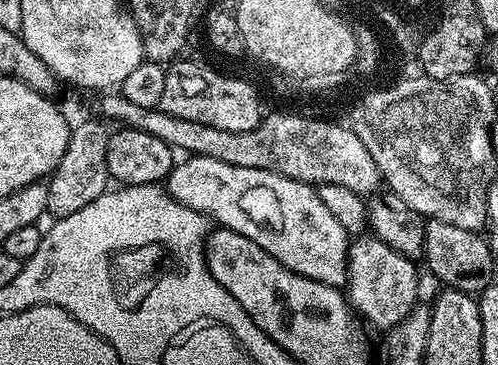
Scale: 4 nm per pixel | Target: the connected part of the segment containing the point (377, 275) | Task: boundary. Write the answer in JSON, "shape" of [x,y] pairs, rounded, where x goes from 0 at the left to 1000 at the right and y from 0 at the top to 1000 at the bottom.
{"shape":[[[749,644],[719,647],[703,671],[711,677],[713,693],[697,696],[699,773],[693,811],[705,827],[707,847],[743,899],[747,890],[765,907],[785,904],[823,863],[843,822],[839,734],[829,710],[817,726],[801,726],[801,715],[793,715],[793,726],[737,726],[737,715],[769,715],[769,693],[761,693],[761,682],[781,679],[779,668],[765,666]]]}

